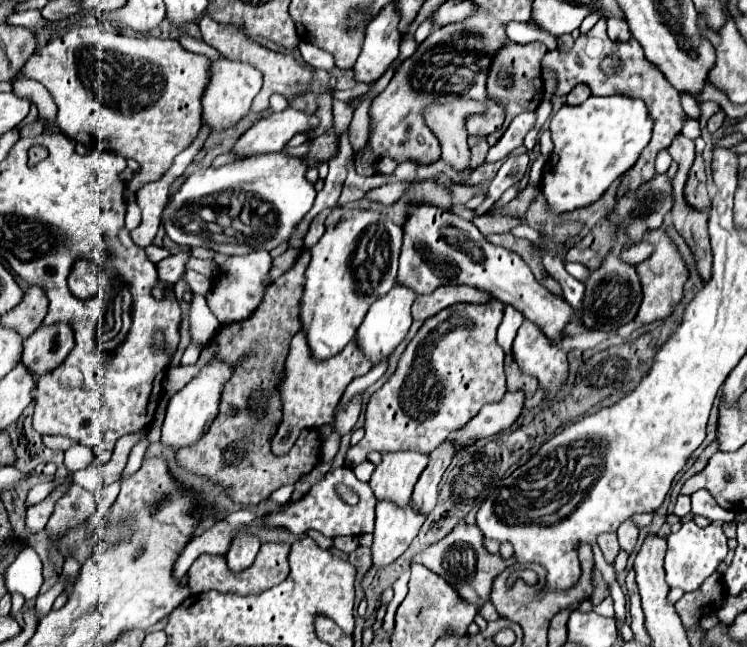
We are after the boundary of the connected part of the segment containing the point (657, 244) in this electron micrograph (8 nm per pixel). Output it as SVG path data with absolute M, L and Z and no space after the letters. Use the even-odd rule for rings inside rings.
M665 229L651 231L645 235L645 239L649 243L653 243L655 251L647 261L635 265L635 269L641 277L641 283L643 283L643 301L641 301L637 319L641 323L651 323L657 319L667 319L675 311L677 303L683 297L683 285L687 281L687 269L685 269L685 263L681 261L677 247L671 243L671 237L665 233Z

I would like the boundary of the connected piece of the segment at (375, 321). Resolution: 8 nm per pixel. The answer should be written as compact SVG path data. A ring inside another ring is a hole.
M395 285L385 297L377 299L371 307L369 307L369 313L365 315L365 321L361 323L355 339L357 339L357 345L361 347L361 351L373 361L381 361L381 357L389 357L395 347L403 341L403 337L407 335L409 331L409 325L413 321L411 317L411 305L415 301L417 293L409 287L403 287L403 285Z

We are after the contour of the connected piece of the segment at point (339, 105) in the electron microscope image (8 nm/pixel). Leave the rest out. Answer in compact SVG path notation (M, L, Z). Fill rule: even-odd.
M332 98L332 111L334 118L333 131L337 139L348 129L353 117L353 109L337 98Z

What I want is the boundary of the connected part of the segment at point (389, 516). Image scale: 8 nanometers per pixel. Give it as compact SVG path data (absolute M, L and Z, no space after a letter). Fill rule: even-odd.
M377 501L377 519L375 519L375 541L373 541L373 563L389 565L411 545L419 533L425 515L413 507L397 507L391 501Z

